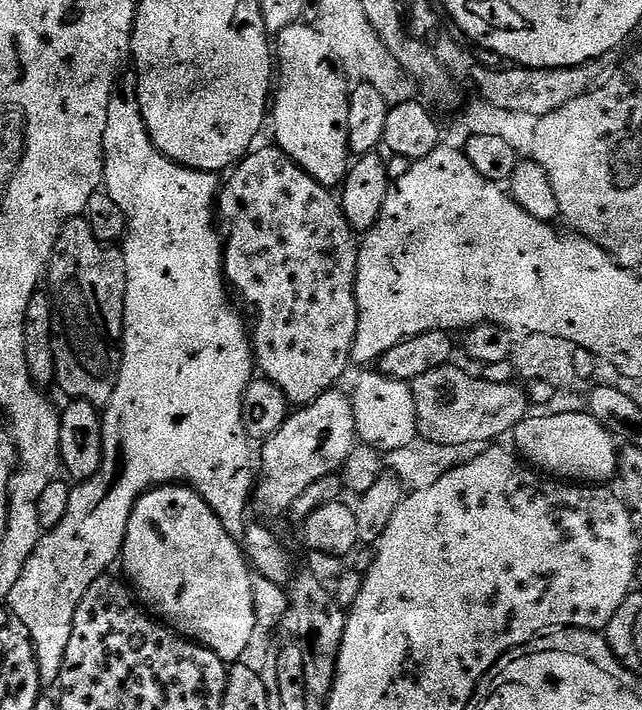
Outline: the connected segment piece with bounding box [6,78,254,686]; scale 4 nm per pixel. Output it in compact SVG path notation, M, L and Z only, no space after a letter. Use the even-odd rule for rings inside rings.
M128 78L128 80L123 80L121 79L113 87L110 94L110 106L106 110L106 134L104 135L103 187L110 194L110 198L114 198L114 202L118 202L118 206L122 206L122 214L124 215L126 225L126 235L122 241L122 251L124 253L124 261L126 262L126 274L128 275L126 298L124 299L124 343L122 345L124 357L120 363L120 380L116 384L116 389L110 398L110 402L102 412L104 422L104 457L100 463L100 472L94 474L94 478L81 480L71 489L66 516L62 518L60 525L54 526L53 529L45 531L41 535L34 554L30 554L30 562L26 562L26 566L22 570L22 578L18 578L18 582L14 582L14 590L10 590L6 601L12 615L20 620L23 631L36 648L36 661L40 667L40 683L44 686L48 686L48 684L55 685L59 681L60 671L66 658L66 646L70 646L70 630L74 622L74 614L78 610L86 590L90 590L92 583L111 569L108 567L115 560L117 563L121 559L124 550L124 539L128 533L130 514L145 492L161 484L187 484L189 488L195 490L203 498L206 506L210 506L210 510L214 510L214 514L222 522L226 534L233 536L237 542L243 541L244 531L248 529L248 500L250 504L254 496L254 444L253 441L248 439L244 423L242 422L244 392L254 379L254 353L252 351L249 325L247 323L244 325L243 318L232 309L232 304L228 301L229 293L226 291L222 237L218 231L217 217L214 215L214 209L217 207L222 187L222 180L217 173L203 172L202 170L194 170L181 164L175 164L170 158L166 158L160 153L154 146L154 142L148 133L146 122L142 118L142 106L138 102L138 90L136 89L135 79Z

